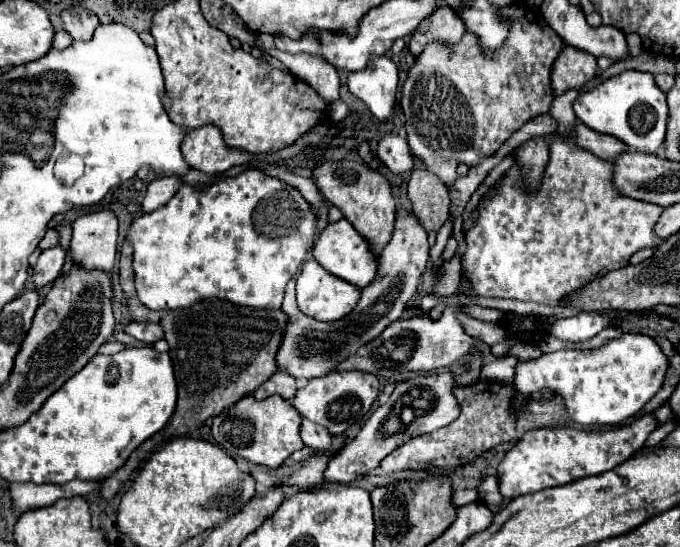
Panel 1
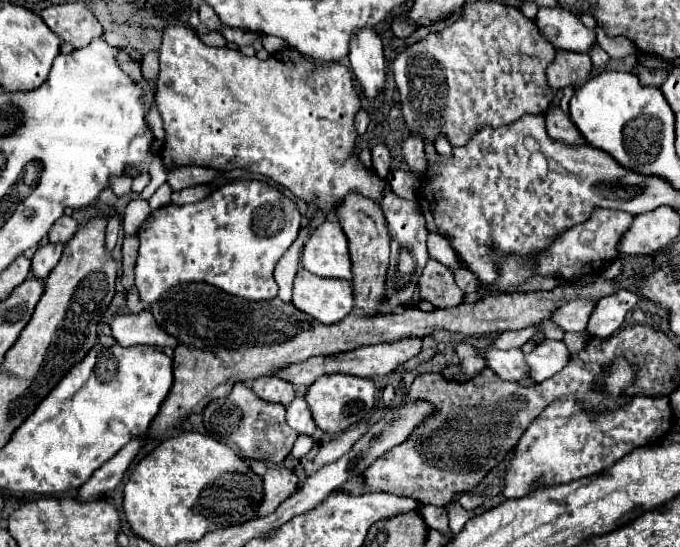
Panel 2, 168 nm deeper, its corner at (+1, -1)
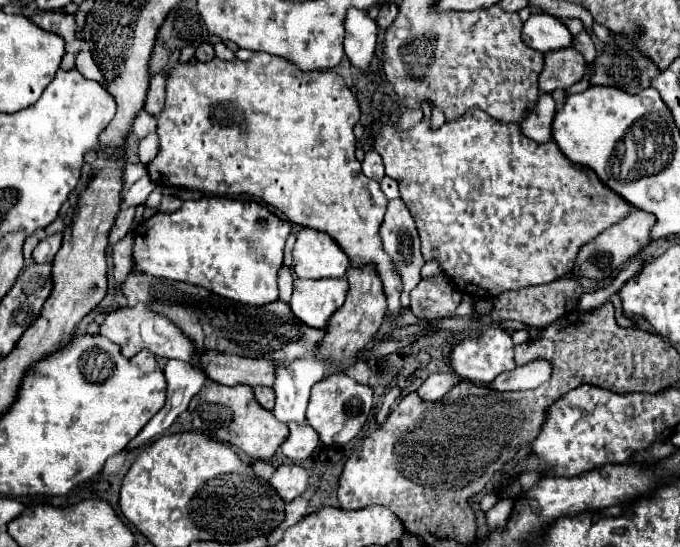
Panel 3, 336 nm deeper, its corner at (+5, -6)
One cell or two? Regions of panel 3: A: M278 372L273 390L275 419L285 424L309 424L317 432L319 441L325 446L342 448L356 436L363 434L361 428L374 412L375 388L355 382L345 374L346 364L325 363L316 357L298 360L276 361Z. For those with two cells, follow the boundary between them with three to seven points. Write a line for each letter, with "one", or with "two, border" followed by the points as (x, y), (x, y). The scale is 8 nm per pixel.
A: two, border (344, 373), (342, 371), (334, 371), (327, 374), (310, 388), (305, 409), (306, 422)

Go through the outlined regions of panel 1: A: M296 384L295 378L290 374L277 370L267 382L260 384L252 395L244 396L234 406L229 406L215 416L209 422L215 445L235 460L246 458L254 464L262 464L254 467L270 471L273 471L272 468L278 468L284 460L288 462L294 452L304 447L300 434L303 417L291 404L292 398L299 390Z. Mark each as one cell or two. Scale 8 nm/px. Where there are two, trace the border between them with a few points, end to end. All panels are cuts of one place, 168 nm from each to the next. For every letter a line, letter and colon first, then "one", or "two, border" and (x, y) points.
A: two, border (250, 395), (259, 400), (272, 394), (277, 394), (290, 401)

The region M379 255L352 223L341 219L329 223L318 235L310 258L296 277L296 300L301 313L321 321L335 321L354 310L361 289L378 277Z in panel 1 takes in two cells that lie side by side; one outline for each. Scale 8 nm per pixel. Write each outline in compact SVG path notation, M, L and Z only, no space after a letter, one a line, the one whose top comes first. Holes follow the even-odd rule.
M345 219L331 222L321 231L311 256L330 274L334 274L337 278L342 278L360 289L366 288L378 277L379 255L372 250L368 239L357 232L352 223Z
M313 256L302 263L301 271L296 277L296 300L301 313L321 321L335 321L354 310L361 298L361 289L350 282L337 278L325 270Z

